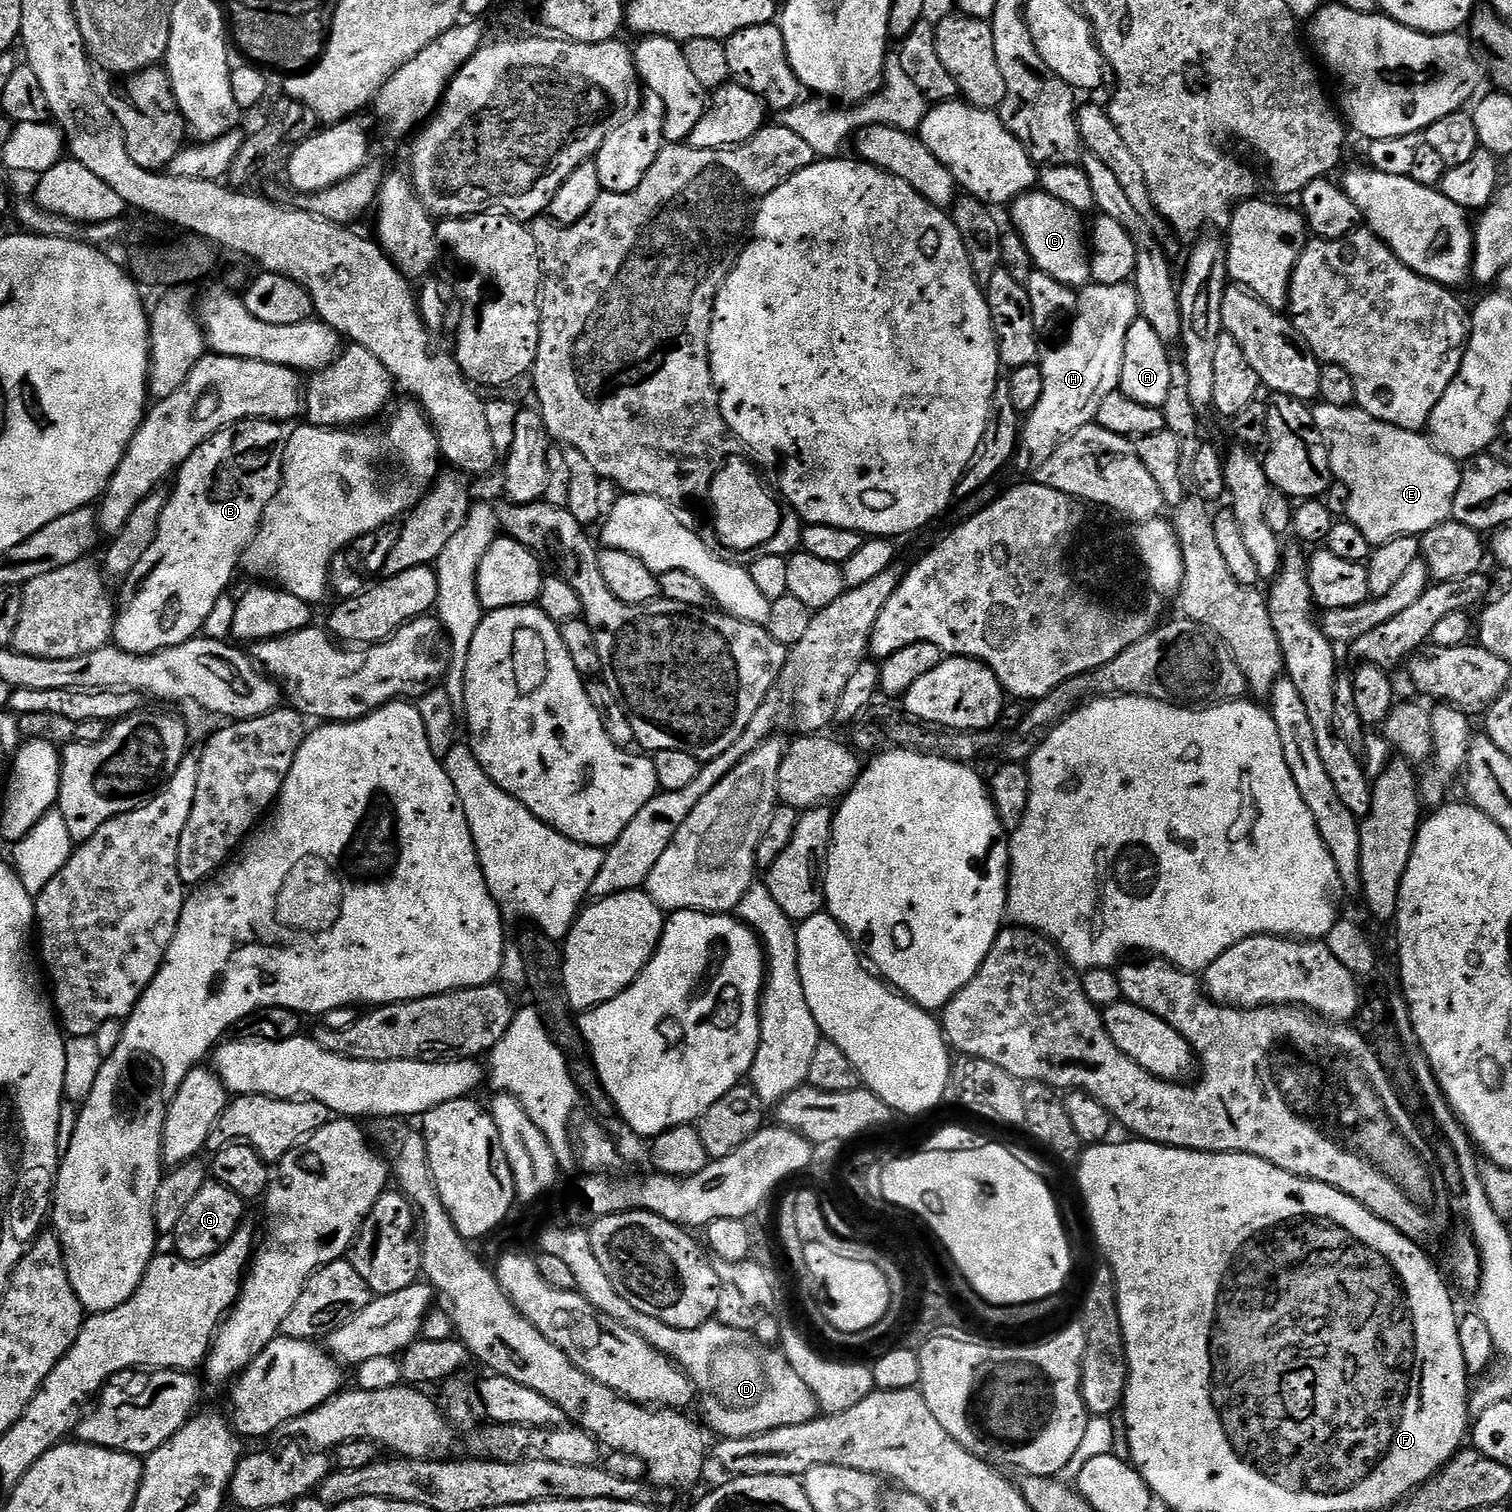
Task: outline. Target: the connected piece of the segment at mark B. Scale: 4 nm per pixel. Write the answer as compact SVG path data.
M245 420L224 431L214 434L175 473L176 485L172 497L167 497L156 531L156 541L146 550L143 560L136 565L135 575L144 576L136 593L128 600L124 609L119 609L114 620L114 644L124 652L135 656L149 656L167 648L178 646L193 639L196 632L208 620L216 608L220 595L228 588L232 575L238 572L238 565L252 537L256 535L258 518L263 517L274 489L280 483L282 464L279 459L268 460L277 455L279 445L285 439L279 423L262 420Z

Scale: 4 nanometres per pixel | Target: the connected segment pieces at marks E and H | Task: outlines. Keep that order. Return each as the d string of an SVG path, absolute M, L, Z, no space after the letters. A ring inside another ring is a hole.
M1320 402L1312 408L1312 417L1314 418L1314 426L1318 430L1318 434L1324 439L1324 444L1328 447L1328 457L1330 458L1333 477L1335 477L1339 483L1344 484L1349 491L1347 519L1351 520L1354 526L1358 526L1358 530L1362 530L1362 534L1366 534L1366 538L1373 546L1385 544L1399 536L1421 537L1424 533L1429 532L1434 526L1443 524L1445 520L1451 517L1454 494L1458 494L1462 468L1457 461L1451 460L1446 454L1442 454L1438 451L1438 449L1432 445L1432 441L1427 435L1411 432L1410 430L1402 430L1398 426L1390 426L1386 422L1382 422L1378 418L1366 414L1358 406L1339 408L1338 406L1330 406L1329 404Z
M1089 283L1079 289L1068 341L1053 352L1045 351L1039 361L1042 398L1038 398L1038 406L1023 421L1015 467L1031 469L1046 462L1064 440L1095 421L1102 398L1119 389L1126 334L1139 316L1140 299L1131 283L1118 286Z

